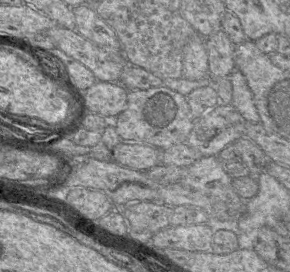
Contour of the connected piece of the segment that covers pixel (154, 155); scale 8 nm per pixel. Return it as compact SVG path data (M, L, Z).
M121 142L113 149L113 161L138 171L161 164L162 149L146 143Z

